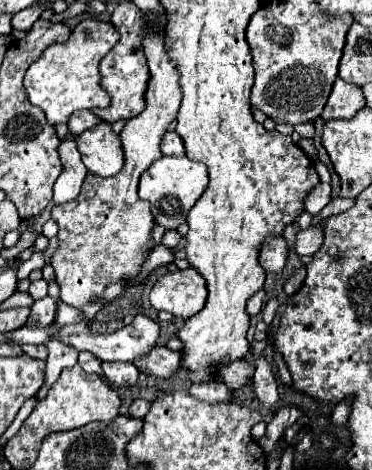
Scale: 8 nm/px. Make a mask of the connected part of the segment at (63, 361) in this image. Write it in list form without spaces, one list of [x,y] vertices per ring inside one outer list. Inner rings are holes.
[[[52,339],[46,347],[50,351],[50,355],[46,359],[46,383],[38,391],[38,401],[42,401],[48,395],[48,389],[60,377],[60,371],[64,367],[76,365],[76,361],[78,361],[78,351],[74,347],[68,347],[64,343],[60,343],[58,339]]]

